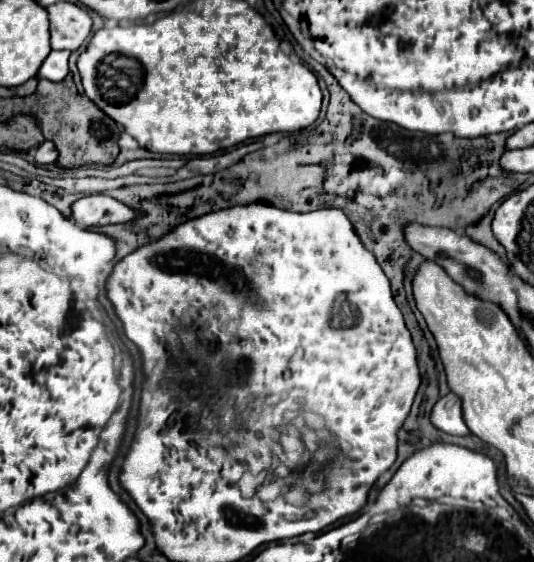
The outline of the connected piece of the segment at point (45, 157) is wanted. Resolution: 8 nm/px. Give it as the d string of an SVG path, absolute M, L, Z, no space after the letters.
M46 140L36 148L36 158L34 158L36 164L54 164L56 158L58 158L58 154L56 154L56 148L52 142Z

